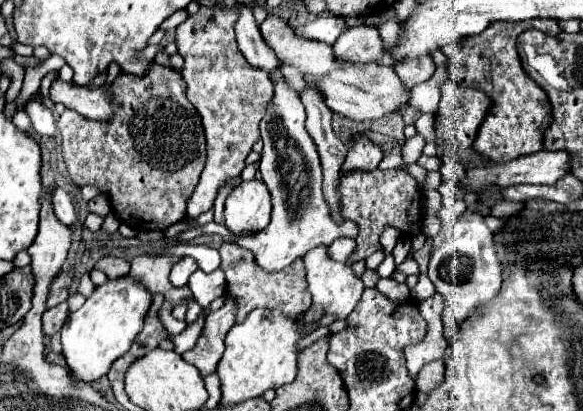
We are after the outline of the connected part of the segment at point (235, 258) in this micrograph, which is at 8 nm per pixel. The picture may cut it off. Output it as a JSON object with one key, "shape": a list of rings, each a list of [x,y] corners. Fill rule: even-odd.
{"shape":[[[223,243],[219,247],[219,253],[223,259],[221,269],[223,269],[225,281],[227,281],[227,293],[237,303],[237,323],[245,321],[245,317],[253,309],[277,309],[289,319],[297,319],[309,309],[311,295],[307,291],[303,259],[295,259],[289,267],[269,273],[269,271],[261,271],[261,267],[257,267],[257,263],[253,259],[253,253],[245,251],[245,247],[239,247],[237,243]]]}

